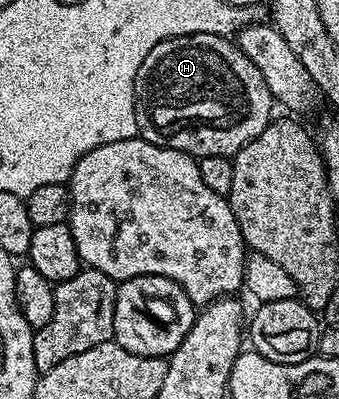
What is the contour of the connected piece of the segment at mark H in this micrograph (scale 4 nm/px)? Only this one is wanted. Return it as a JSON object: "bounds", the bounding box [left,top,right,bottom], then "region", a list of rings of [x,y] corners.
{"bounds":[134,35,274,160],"region":[[[179,35],[154,45],[138,69],[134,97],[139,138],[159,147],[178,149],[197,160],[219,155],[235,156],[268,127],[274,115],[274,100],[258,66],[231,38],[223,35]]]}

